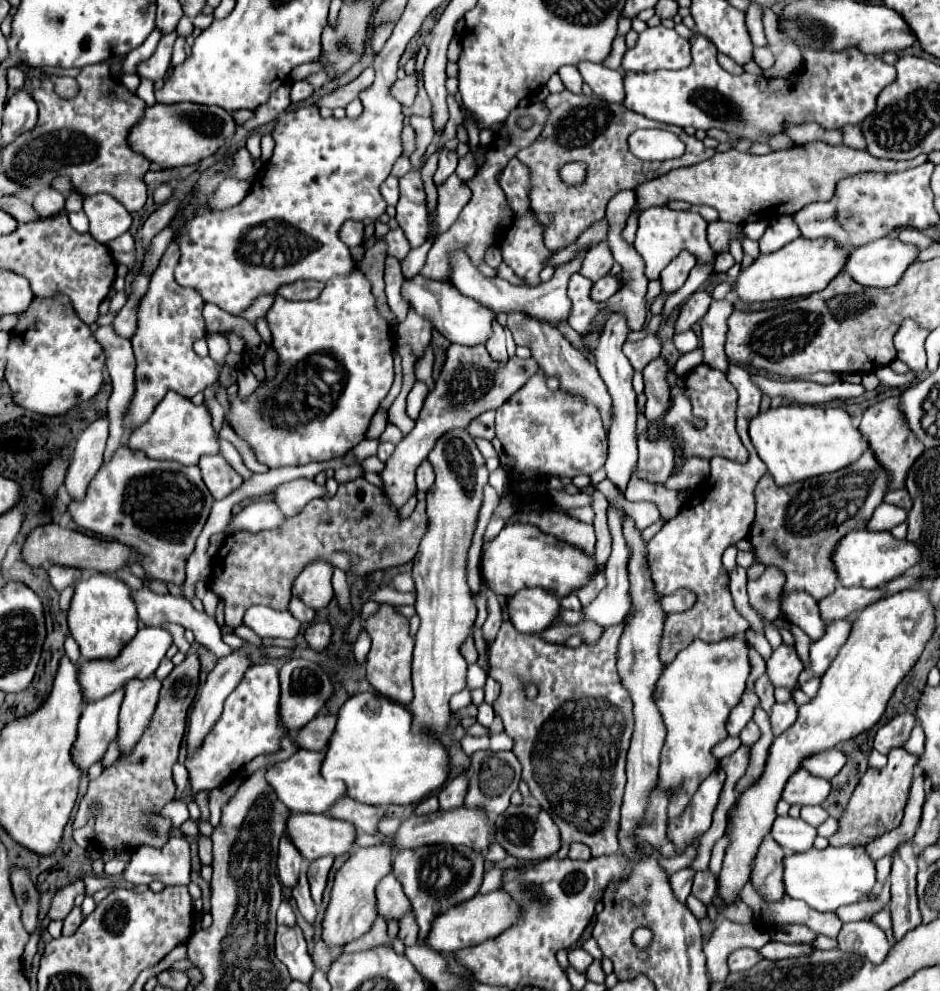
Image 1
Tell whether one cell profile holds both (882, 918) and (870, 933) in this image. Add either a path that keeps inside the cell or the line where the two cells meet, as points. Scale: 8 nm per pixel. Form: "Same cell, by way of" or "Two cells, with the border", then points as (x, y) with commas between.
Two cells, with the border (870, 919), (876, 925), (878, 925), (878, 927), (881, 927), (881, 929), (884, 930), (884, 933), (886, 934), (886, 937), (892, 948)

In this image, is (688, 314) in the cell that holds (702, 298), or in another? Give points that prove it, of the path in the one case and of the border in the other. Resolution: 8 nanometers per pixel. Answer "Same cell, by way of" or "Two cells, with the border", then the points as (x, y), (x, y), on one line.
Same cell, by way of (690, 317)

